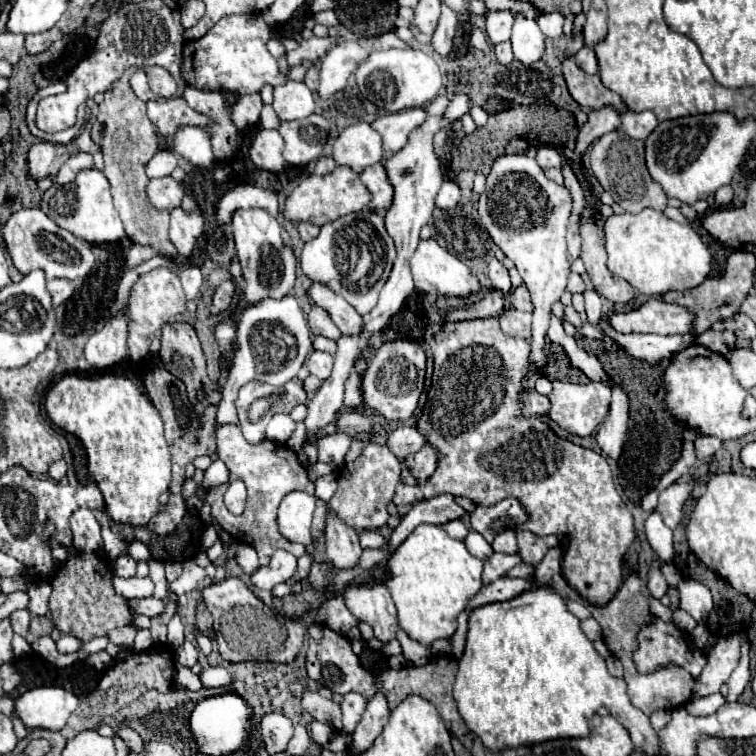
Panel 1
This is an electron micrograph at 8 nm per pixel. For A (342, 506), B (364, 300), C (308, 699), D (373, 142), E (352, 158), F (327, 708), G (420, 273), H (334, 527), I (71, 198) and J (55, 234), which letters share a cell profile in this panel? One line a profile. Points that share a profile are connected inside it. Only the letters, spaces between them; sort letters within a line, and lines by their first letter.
A
B
C F
D E
G
H
I
J

